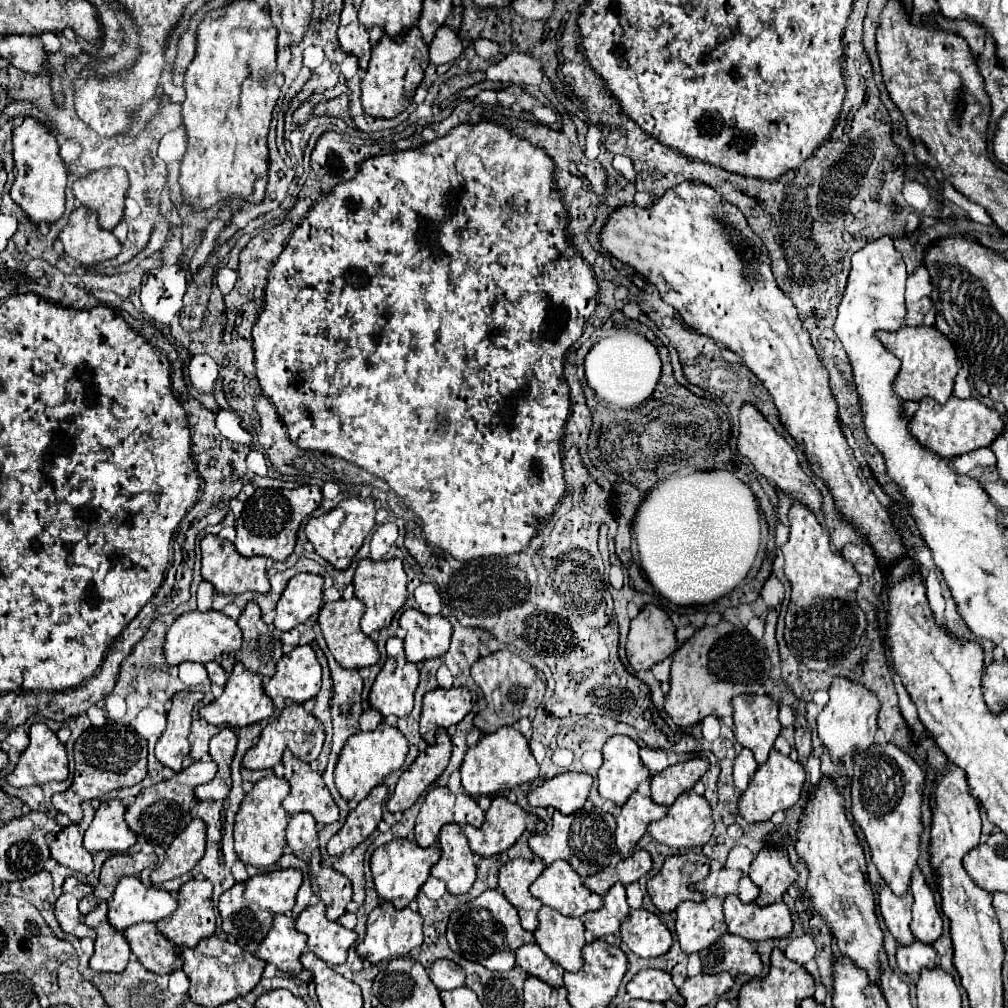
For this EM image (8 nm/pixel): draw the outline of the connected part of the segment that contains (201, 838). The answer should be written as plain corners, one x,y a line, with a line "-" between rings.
199,818
191,820
187,828
171,842
163,864
151,872
151,882
161,884
189,872
205,854
205,840
207,840
205,832
207,826
203,820

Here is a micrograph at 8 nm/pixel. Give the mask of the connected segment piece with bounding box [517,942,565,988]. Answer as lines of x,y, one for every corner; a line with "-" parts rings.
533,942
533,944
523,944
517,950
517,964
531,976
541,978
543,982
547,982
549,986
563,986
563,974
565,970
557,968
557,964
553,964
543,952
541,948

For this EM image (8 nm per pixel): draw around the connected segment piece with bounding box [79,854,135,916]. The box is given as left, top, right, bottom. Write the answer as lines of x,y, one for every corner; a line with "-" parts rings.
113,854
105,860
103,868
101,868
101,876
99,876
99,886
93,890
91,896
83,898
79,902
79,910
81,914
89,914
97,904
101,902
107,902
111,896
113,896
113,890
117,886
117,882
123,878
123,876
131,876
135,874
133,870
133,860
131,856
127,854

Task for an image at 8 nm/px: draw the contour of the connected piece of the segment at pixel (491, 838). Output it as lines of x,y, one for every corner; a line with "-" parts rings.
495,796
491,808
487,810
485,822
479,830
465,826
463,832
469,846
479,856
497,856
509,850
523,832
541,832
545,822
531,812
525,812
519,804
509,802
505,796

